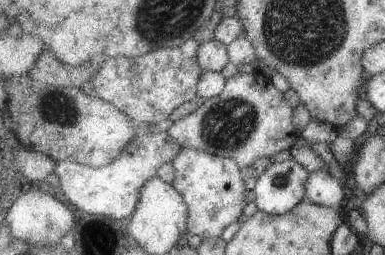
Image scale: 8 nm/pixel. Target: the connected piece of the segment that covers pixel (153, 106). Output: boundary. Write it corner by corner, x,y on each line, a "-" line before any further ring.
196,38
175,48
157,48
141,58
115,57
107,59
90,81
94,94
113,103
139,126
169,120
179,105
198,95
198,84
204,73
199,62
200,44

